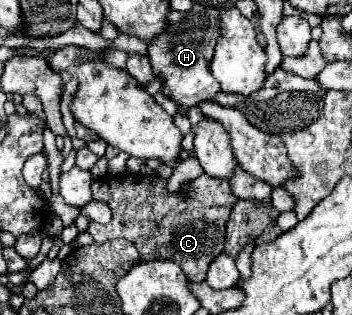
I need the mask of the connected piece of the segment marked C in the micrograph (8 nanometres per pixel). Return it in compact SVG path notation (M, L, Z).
M128 172L120 176L104 176L92 182L92 196L94 200L106 202L112 210L112 220L108 224L90 220L88 232L94 242L104 244L106 240L126 238L136 246L142 262L172 260L180 264L192 282L202 282L210 262L222 252L226 222L238 200L226 180L212 180L206 174L190 180L186 188L178 192L170 192L166 180L160 176Z

